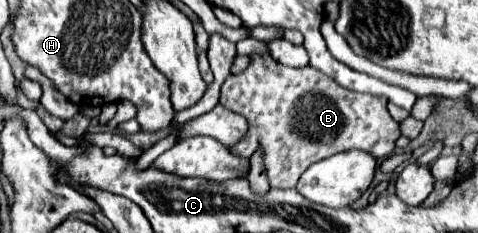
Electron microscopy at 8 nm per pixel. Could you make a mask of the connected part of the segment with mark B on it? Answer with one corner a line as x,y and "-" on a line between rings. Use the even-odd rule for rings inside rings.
251,55
251,59
253,59
251,65
243,73
227,77
227,81
221,87
219,103
247,119
249,129
245,137
239,141
239,145
233,145
231,149
233,153
237,153
237,157
245,157
247,161
251,159
253,153
263,151
265,173
273,189
293,189
297,185
299,175
309,165
341,151
359,149
377,159
383,159
391,155
391,151
395,149
395,141
401,137
401,131
399,131
399,123
395,123
387,111
385,97
353,93
309,65
293,69
281,65
271,55

